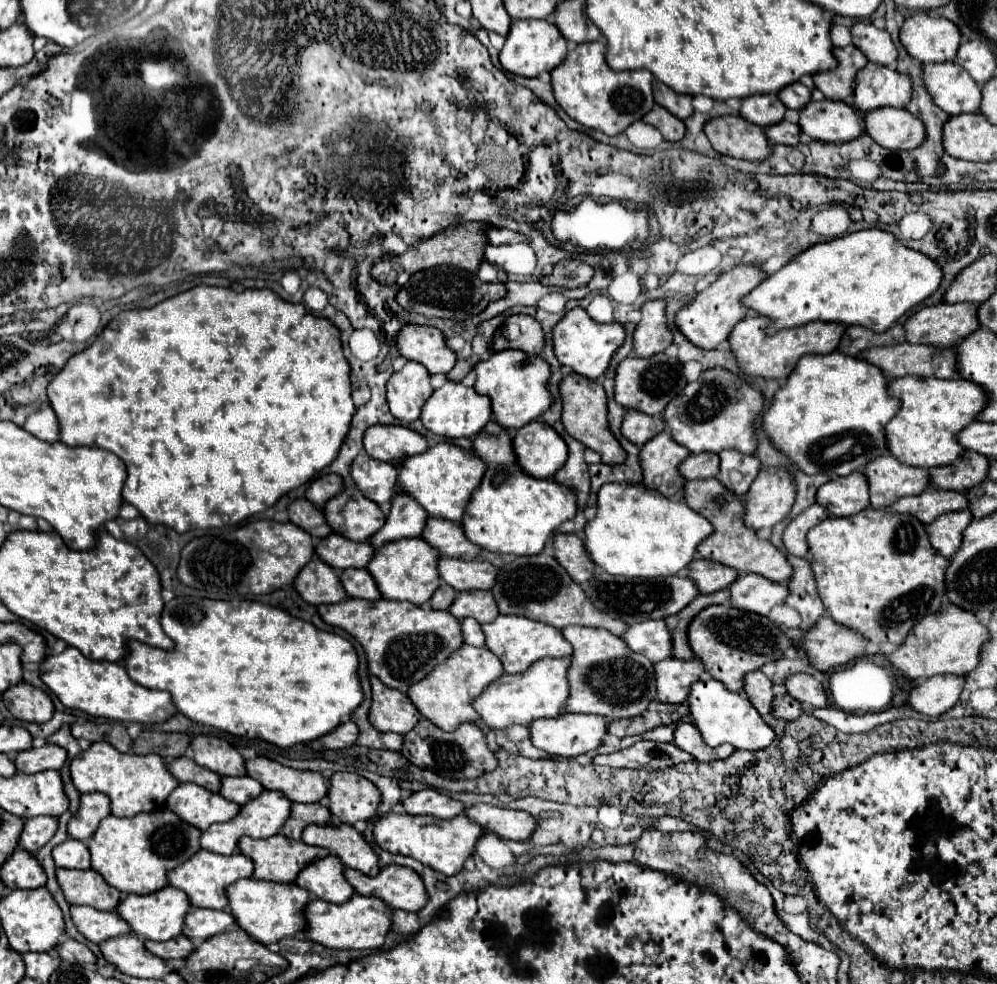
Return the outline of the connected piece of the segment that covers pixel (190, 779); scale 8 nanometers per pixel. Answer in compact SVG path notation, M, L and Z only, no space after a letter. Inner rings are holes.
M179 757L169 763L169 771L177 777L179 783L197 783L213 793L221 791L221 777L201 765L197 765L191 757Z

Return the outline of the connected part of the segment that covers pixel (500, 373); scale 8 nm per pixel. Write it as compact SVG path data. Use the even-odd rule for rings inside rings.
M519 349L497 351L491 353L487 361L477 363L475 371L477 371L477 381L473 385L475 391L491 399L495 421L507 429L519 429L521 425L535 421L553 403L553 395L549 391L551 367L539 355L529 355Z

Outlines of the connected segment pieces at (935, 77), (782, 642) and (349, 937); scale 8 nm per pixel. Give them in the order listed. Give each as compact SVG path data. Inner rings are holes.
M953 61L925 63L923 81L927 93L931 95L931 101L949 117L979 111L979 85Z
M713 605L693 619L693 625L689 627L689 643L695 657L701 657L705 663L709 675L723 681L727 689L741 693L745 689L745 675L761 669L769 661L779 661L785 649L793 645L793 639L775 627L769 617L731 605Z
M359 893L341 905L313 899L309 901L309 913L305 913L305 917L309 917L309 939L331 949L379 949L393 925L393 909L385 905L385 901Z

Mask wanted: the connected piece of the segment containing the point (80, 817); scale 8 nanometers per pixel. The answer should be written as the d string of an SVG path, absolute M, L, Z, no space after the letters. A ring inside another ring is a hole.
M105 793L81 795L81 809L67 825L69 835L83 843L89 843L89 839L97 831L101 819L105 819L109 815L111 815L111 801Z

